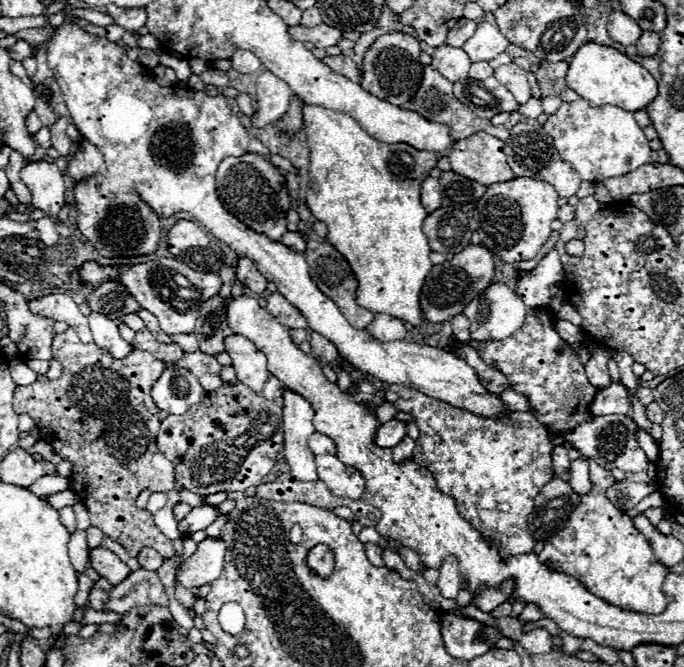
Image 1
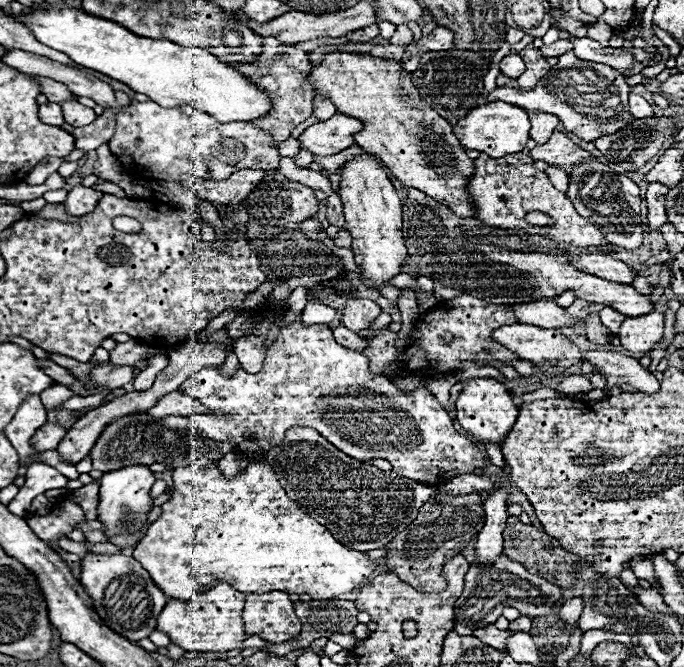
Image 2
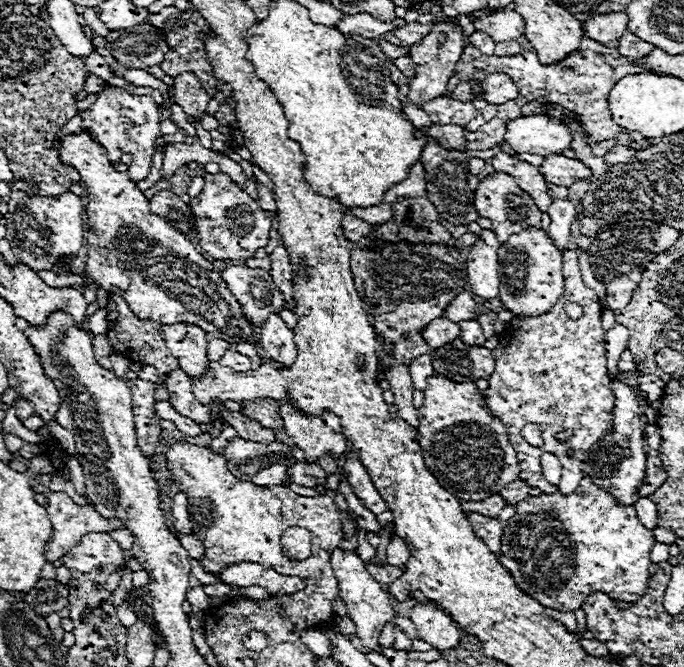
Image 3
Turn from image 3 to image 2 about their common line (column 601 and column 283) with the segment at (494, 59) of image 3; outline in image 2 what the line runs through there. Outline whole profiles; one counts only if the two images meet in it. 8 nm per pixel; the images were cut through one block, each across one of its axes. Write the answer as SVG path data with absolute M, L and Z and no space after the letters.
M266 36L262 42L262 54L254 62L234 62L232 68L238 70L242 76L246 76L250 82L254 82L260 90L264 90L270 96L272 110L266 116L252 120L252 124L258 126L260 130L270 132L274 138L274 146L284 142L298 124L302 124L306 118L312 116L314 88L308 82L312 64L308 60L308 54L298 46L280 44L276 38Z

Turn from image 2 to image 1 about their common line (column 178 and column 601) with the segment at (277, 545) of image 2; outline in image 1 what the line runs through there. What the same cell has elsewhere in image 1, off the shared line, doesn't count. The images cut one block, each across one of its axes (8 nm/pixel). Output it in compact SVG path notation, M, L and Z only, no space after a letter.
M590 462L590 482L592 492L580 496L580 504L570 514L564 530L544 544L538 558L542 558L542 562L552 562L556 570L586 582L586 590L608 604L644 614L660 614L666 608L662 584L668 568L658 562L646 538L634 528L632 518L606 498L606 488L616 482L614 476L596 462Z

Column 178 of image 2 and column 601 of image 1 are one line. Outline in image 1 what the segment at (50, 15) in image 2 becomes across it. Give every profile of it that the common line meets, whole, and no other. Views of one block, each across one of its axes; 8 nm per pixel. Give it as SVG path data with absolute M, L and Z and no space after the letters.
M584 44L568 62L566 84L580 94L592 106L622 106L622 110L644 110L658 94L658 86L654 76L642 68L638 62L630 60L626 54L600 44Z

